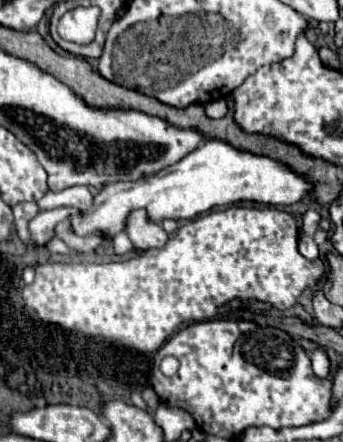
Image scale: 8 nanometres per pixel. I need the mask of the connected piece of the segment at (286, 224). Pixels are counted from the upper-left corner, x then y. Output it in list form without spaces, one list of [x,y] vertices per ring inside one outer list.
[[[230,206],[204,214],[184,224],[162,250],[148,250],[126,262],[64,262],[40,264],[34,268],[34,284],[24,286],[24,302],[36,310],[42,322],[78,330],[88,336],[102,336],[138,352],[156,352],[164,340],[184,322],[202,322],[216,314],[216,308],[232,298],[256,298],[278,310],[292,308],[306,288],[314,288],[324,272],[322,260],[308,262],[298,252],[298,226],[292,214],[266,206]]]

